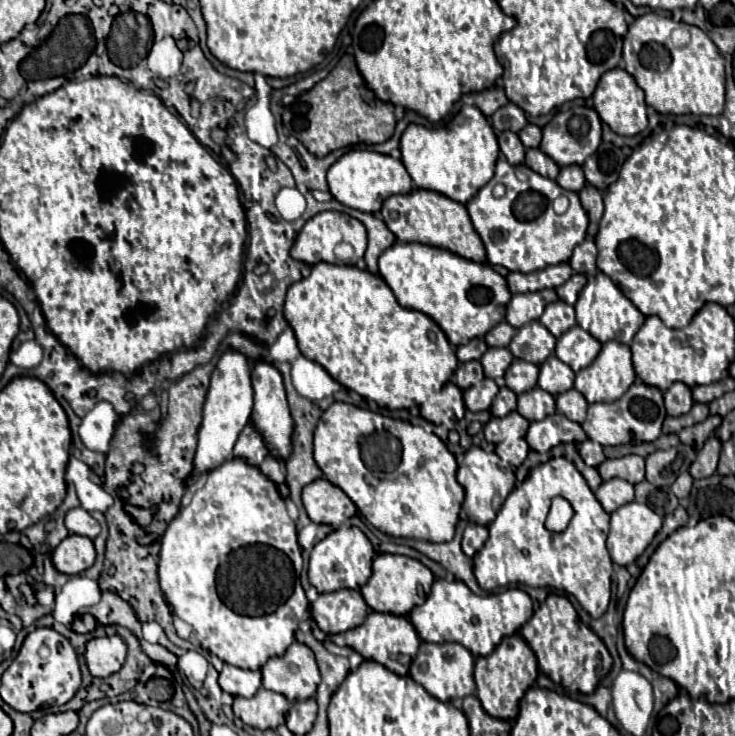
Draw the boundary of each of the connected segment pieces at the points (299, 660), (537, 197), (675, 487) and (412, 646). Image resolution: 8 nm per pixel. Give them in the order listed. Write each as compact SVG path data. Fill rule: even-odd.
M292 642L282 656L274 656L262 666L264 688L286 696L290 702L296 698L312 698L318 682L320 674L314 654L298 642Z
M504 156L498 158L492 180L476 192L466 208L474 230L484 242L488 262L504 266L510 272L534 272L556 262L568 262L574 246L586 238L588 214L582 208L578 194L560 188L554 180L540 176L526 164L512 166ZM518 174L524 174L526 178L520 180ZM558 196L570 200L570 206L562 216L556 216L552 210L552 202Z
M684 472L680 474L680 478L676 478L676 482L672 484L672 492L678 496L678 498L686 498L692 490L693 478L690 476L690 472Z
M370 612L364 624L339 634L326 634L316 626L316 639L321 642L328 640L341 647L350 646L352 650L362 654L366 660L374 660L400 676L408 674L412 658L416 658L416 652L420 646L420 636L414 630L412 622L408 622L404 616L396 616L388 612Z

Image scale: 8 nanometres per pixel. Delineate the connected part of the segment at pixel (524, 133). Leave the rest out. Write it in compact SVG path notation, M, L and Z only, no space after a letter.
M526 124L524 130L518 132L520 134L520 140L526 148L538 148L540 146L540 140L542 140L542 130L536 126L536 124Z

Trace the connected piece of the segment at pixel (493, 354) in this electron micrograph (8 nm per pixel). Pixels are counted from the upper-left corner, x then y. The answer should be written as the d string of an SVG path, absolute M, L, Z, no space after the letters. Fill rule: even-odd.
M488 348L484 352L484 356L480 358L480 362L484 366L484 374L488 378L504 376L504 372L510 366L512 360L514 360L514 356L512 356L512 352L508 348Z

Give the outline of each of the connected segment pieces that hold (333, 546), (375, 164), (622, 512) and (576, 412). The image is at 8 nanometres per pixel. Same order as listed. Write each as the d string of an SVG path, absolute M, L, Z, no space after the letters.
M356 526L338 528L314 546L314 550L310 554L308 578L318 592L334 592L340 588L360 590L372 574L374 556L376 556L376 550L372 548L370 540L364 536L364 532L360 528L356 528Z
M350 150L340 156L328 170L328 186L332 196L348 208L362 212L378 212L382 200L392 194L406 194L412 190L412 178L402 160L374 150Z
M628 502L614 510L610 518L610 534L606 540L612 560L620 566L634 562L652 542L660 526L662 518L646 504Z
M570 388L556 396L556 410L566 418L572 418L574 422L584 422L586 408L588 408L588 402L576 388Z

